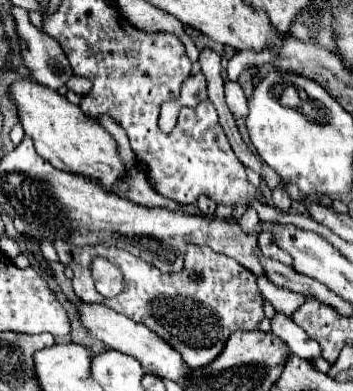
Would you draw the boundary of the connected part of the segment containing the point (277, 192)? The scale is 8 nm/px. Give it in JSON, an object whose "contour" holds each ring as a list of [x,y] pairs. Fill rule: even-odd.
{"contour":[[[282,184],[282,188],[274,188],[274,190],[272,190],[272,204],[274,204],[278,210],[288,212],[288,208],[290,208],[292,200],[290,200],[290,196],[288,196],[288,192],[286,192],[286,186],[284,186],[284,184]]]}

